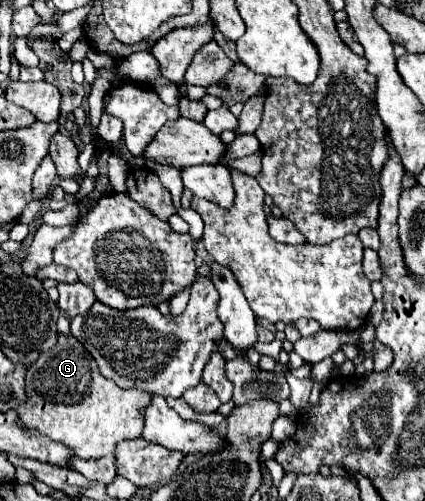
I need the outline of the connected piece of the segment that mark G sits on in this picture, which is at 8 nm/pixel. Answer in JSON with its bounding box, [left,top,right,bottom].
[17,333,153,459]

